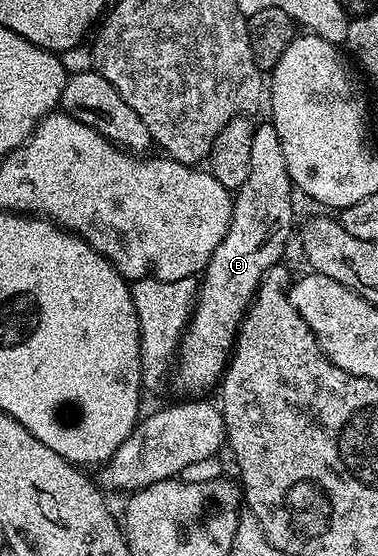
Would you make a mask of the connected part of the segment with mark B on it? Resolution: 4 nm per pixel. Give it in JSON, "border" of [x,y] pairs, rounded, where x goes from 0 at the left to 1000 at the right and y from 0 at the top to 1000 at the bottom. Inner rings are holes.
{"border":[[[677,223],[659,277],[659,315],[648,329],[619,342],[606,415],[595,415],[595,430],[585,430],[532,493],[505,576],[474,612],[458,678],[495,705],[487,709],[537,710],[545,700],[566,701],[577,694],[601,662],[606,629],[622,619],[632,583],[653,565],[701,487],[751,468],[775,396],[772,338],[770,317],[754,300],[754,272],[743,272],[743,250],[733,250],[725,225]]]}

